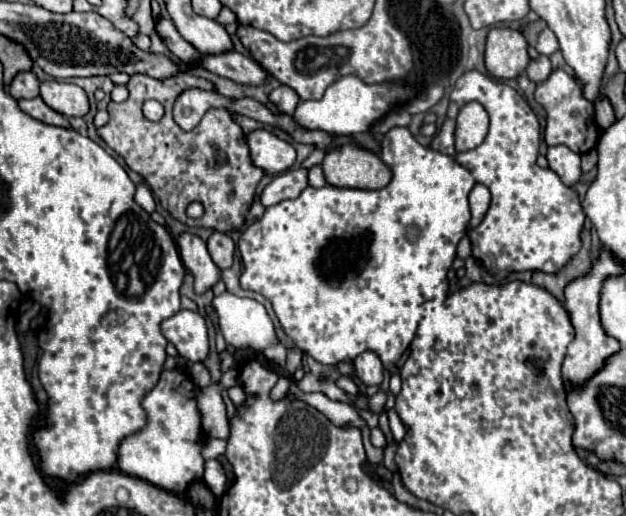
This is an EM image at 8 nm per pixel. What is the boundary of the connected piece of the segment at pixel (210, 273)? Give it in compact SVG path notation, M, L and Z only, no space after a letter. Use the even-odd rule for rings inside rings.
M183 233L177 239L179 253L183 259L183 265L193 273L195 277L195 293L205 293L215 283L221 281L221 269L213 263L205 241L201 241L197 235Z

